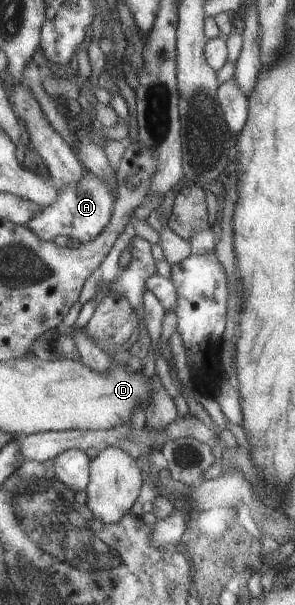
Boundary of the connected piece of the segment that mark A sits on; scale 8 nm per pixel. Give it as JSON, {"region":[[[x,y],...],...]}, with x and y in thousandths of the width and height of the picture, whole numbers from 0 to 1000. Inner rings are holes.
{"region":[[[288,281],[258,301],[217,304],[190,336],[142,345],[142,350],[95,365],[92,375],[136,393],[176,400],[190,388],[247,392],[264,402],[308,398],[369,365],[386,326],[373,309],[315,284]]]}

